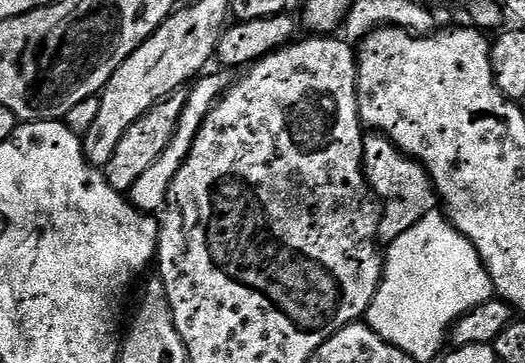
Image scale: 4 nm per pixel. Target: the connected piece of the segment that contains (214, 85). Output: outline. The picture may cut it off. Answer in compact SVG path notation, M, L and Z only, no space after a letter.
M226 70L217 71L203 74L193 81L192 87L187 93L186 105L180 116L180 122L176 126L176 134L172 136L172 142L168 142L164 154L160 154L160 158L156 158L156 162L152 162L152 167L141 176L136 182L136 186L130 188L128 193L130 203L143 213L158 214L165 209L168 190L172 186L180 166L184 166L184 162L196 142L196 134L200 130L204 118L208 118L208 114L215 108L218 101L225 96L227 88L230 87L232 83L231 73Z

